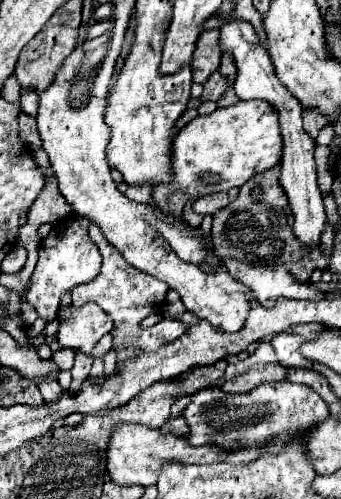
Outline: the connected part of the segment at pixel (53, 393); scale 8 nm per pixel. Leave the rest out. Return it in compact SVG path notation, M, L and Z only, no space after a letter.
M46 379L44 383L40 383L40 385L38 385L38 389L42 391L42 395L44 395L44 401L58 399L58 397L60 397L60 393L64 391L64 389L58 385L58 381L56 381L56 379Z

